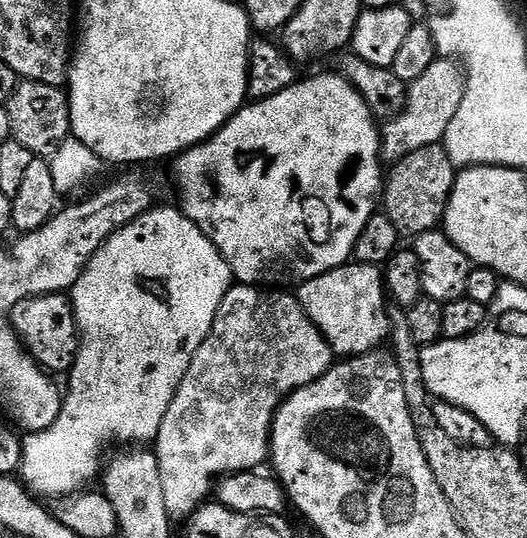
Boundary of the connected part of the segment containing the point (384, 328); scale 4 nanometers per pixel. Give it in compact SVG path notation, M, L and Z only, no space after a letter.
M345 264L336 270L326 272L317 278L311 278L309 282L299 287L298 297L306 316L322 332L322 336L332 345L332 353L336 356L355 356L365 354L377 349L380 342L390 334L390 310L386 303L386 291L383 285L381 273L374 266L361 266L359 264Z

